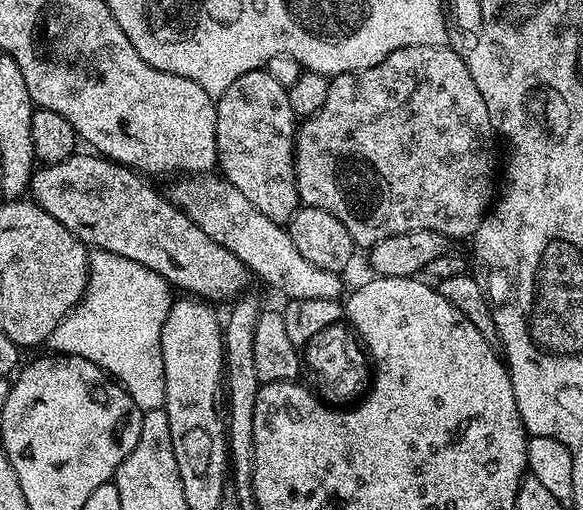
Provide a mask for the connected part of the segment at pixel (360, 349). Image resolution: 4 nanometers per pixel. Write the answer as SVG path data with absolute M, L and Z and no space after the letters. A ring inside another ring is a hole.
M341 323L328 326L328 330L320 330L320 334L315 334L304 349L304 368L314 379L313 391L331 406L346 406L357 401L372 380L372 364L367 349L363 341L346 327L345 323Z

